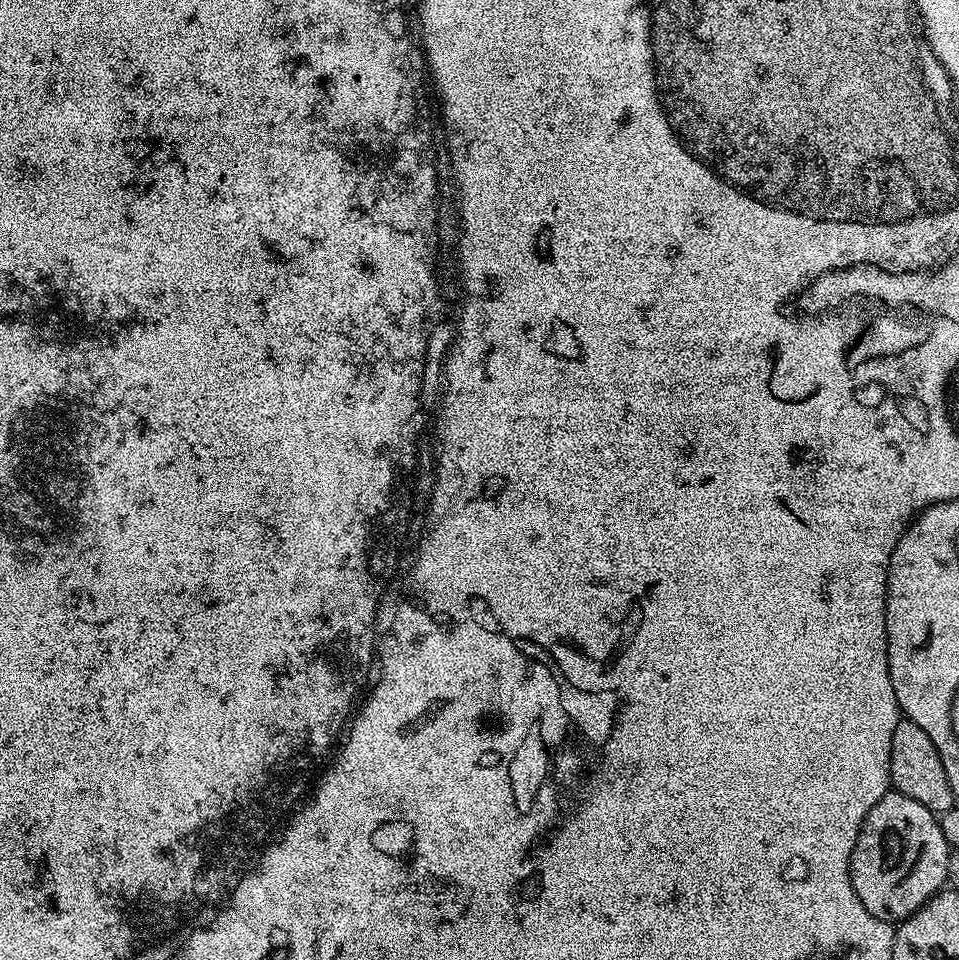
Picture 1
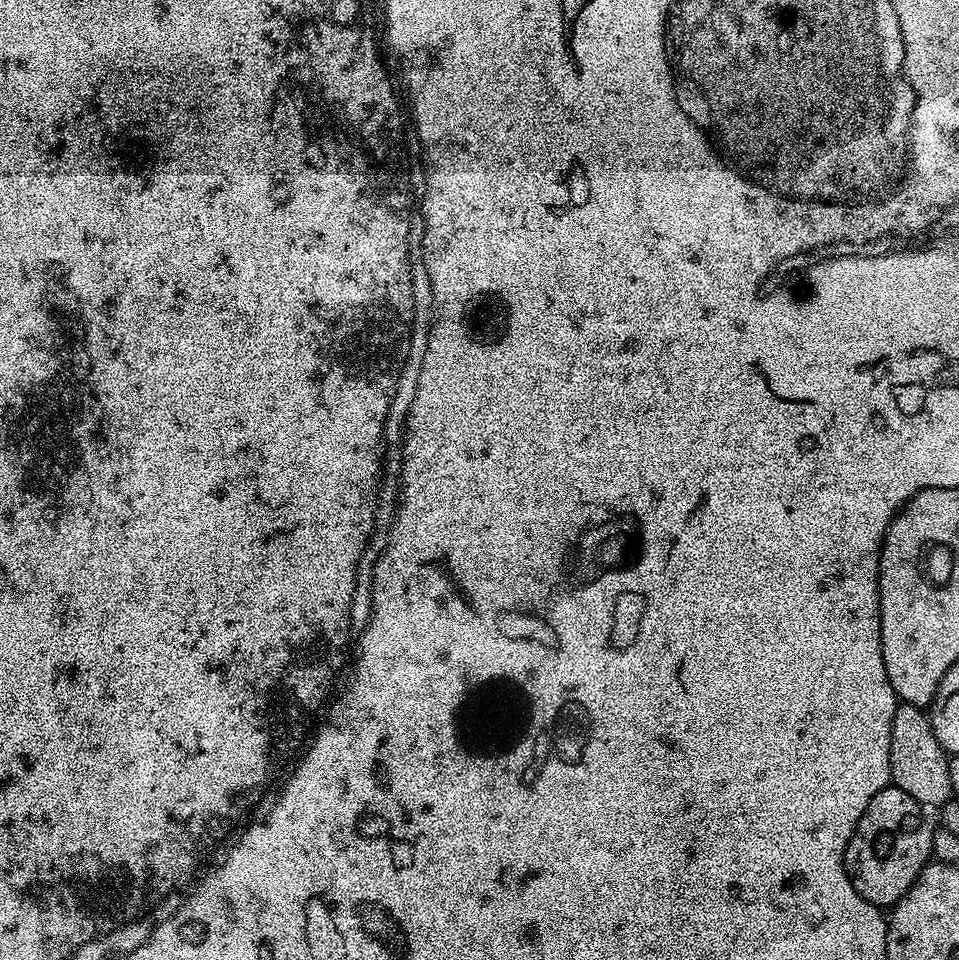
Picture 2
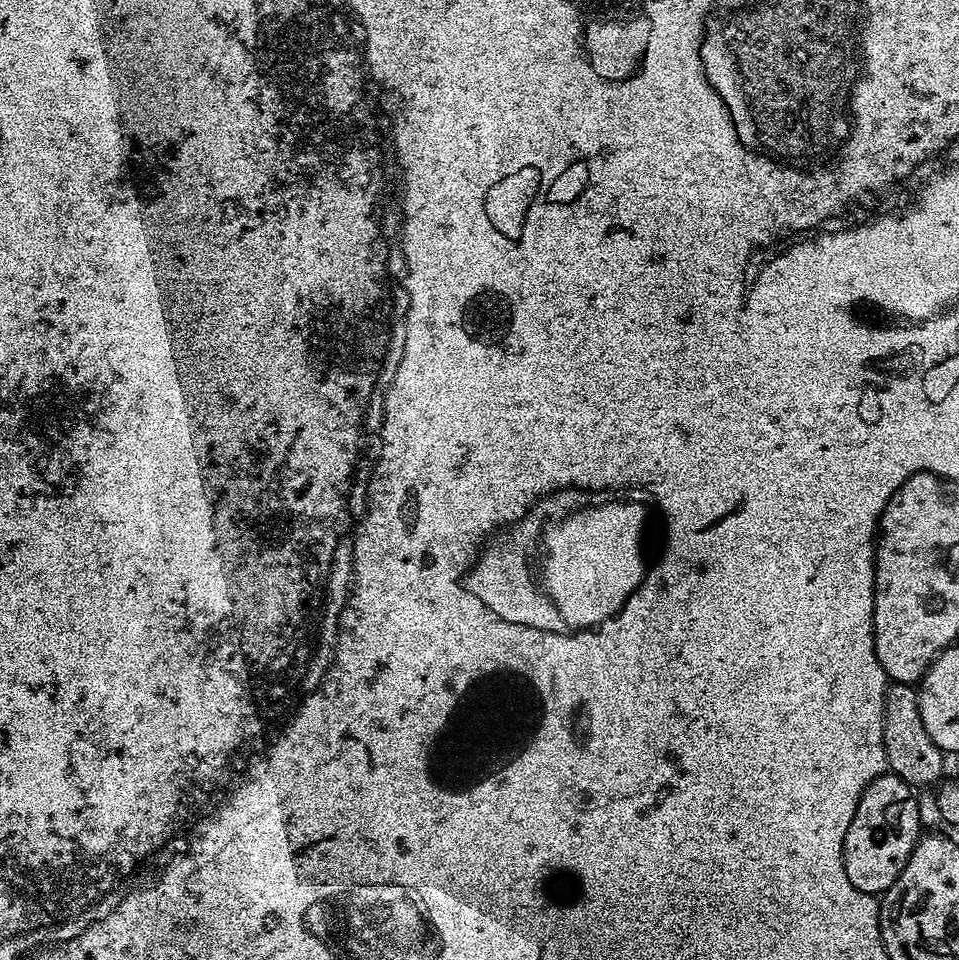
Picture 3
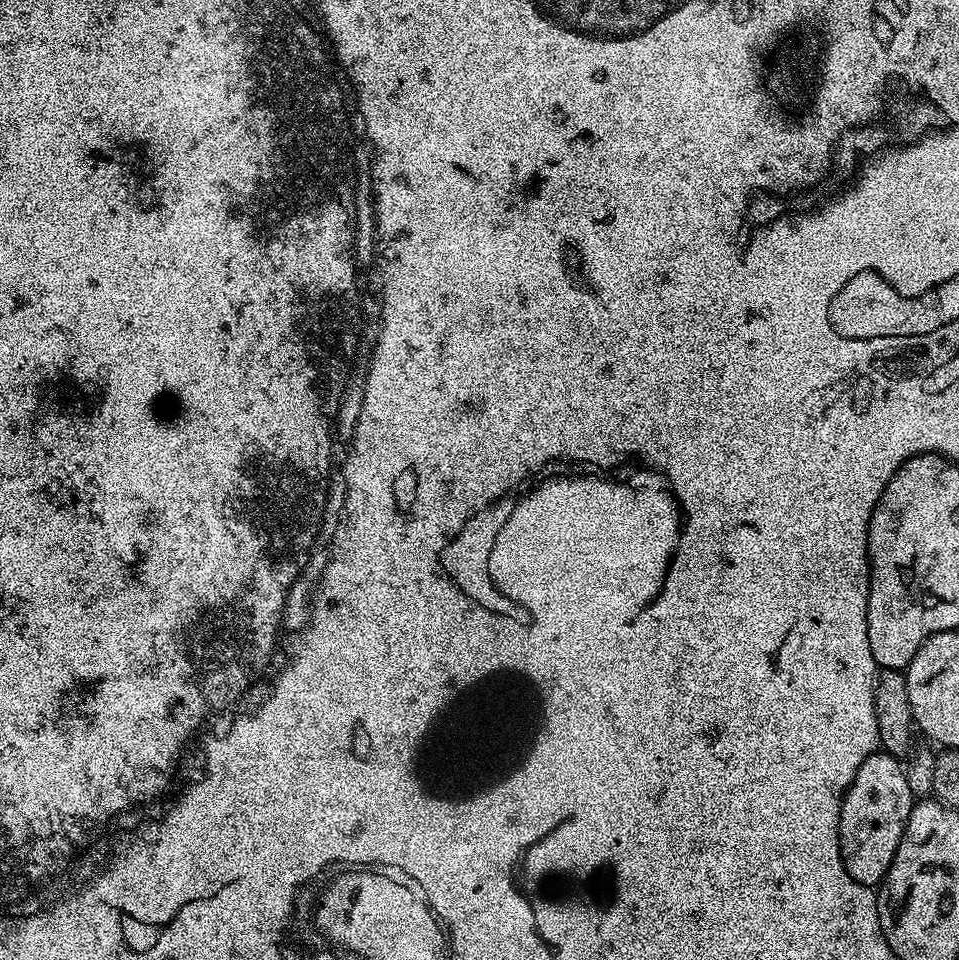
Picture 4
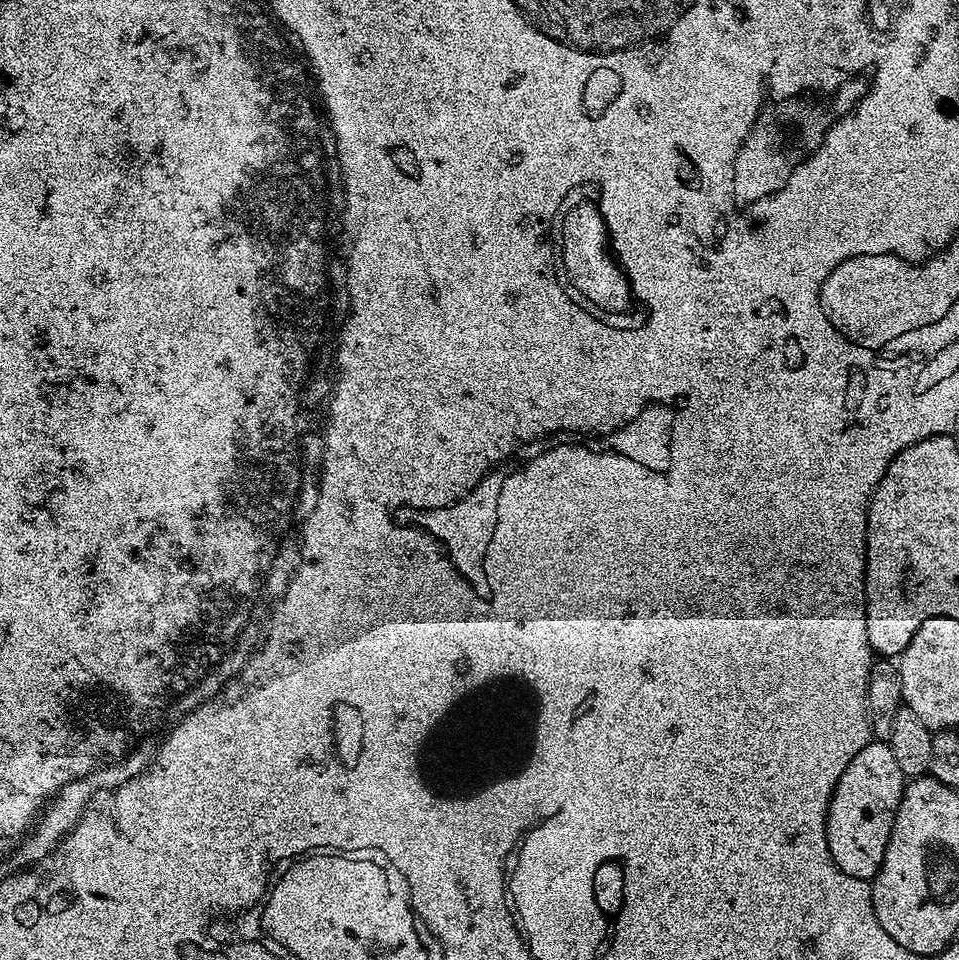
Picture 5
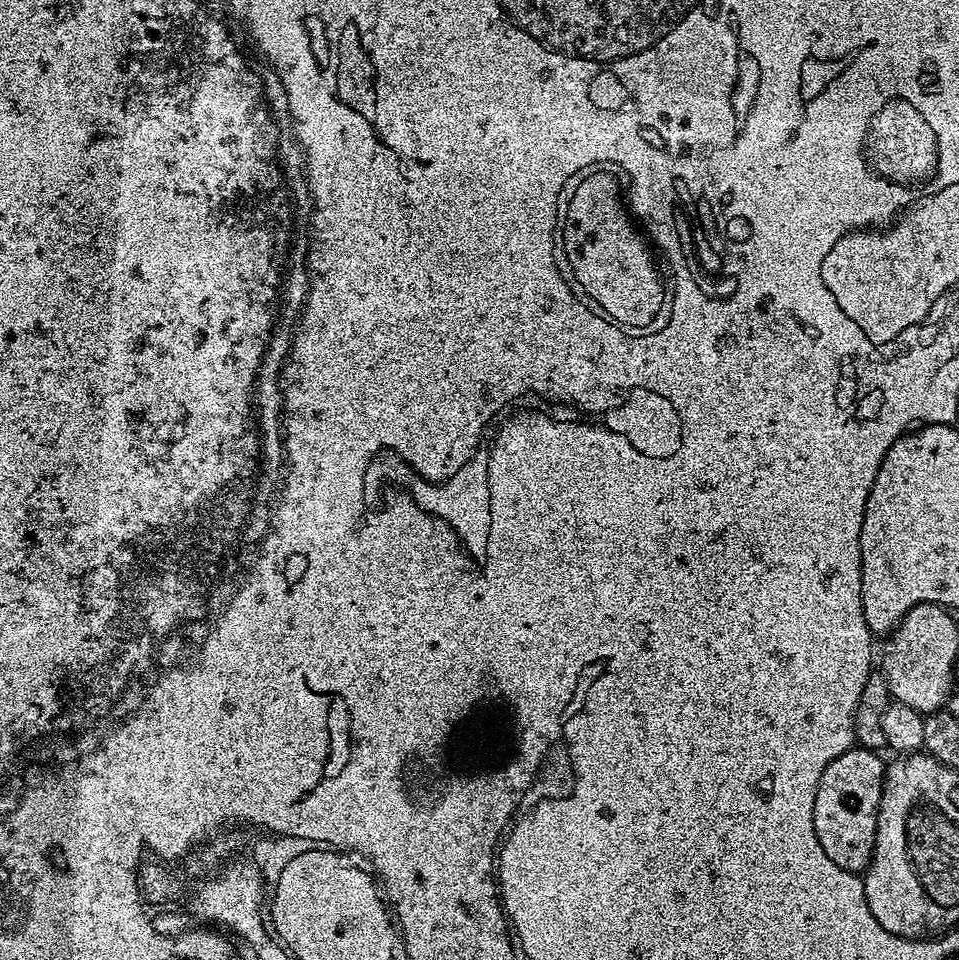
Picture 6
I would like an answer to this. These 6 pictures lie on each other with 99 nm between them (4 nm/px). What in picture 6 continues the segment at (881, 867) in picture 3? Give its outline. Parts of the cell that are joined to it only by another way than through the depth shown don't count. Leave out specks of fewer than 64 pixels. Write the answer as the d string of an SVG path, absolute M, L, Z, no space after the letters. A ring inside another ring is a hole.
M854 746L846 750L846 754L830 761L818 782L818 794L814 798L814 834L818 834L818 842L822 850L826 850L826 858L830 858L834 866L847 872L863 873L872 860L876 841L876 819L880 809L886 771L886 760L880 756L883 755L879 751Z

